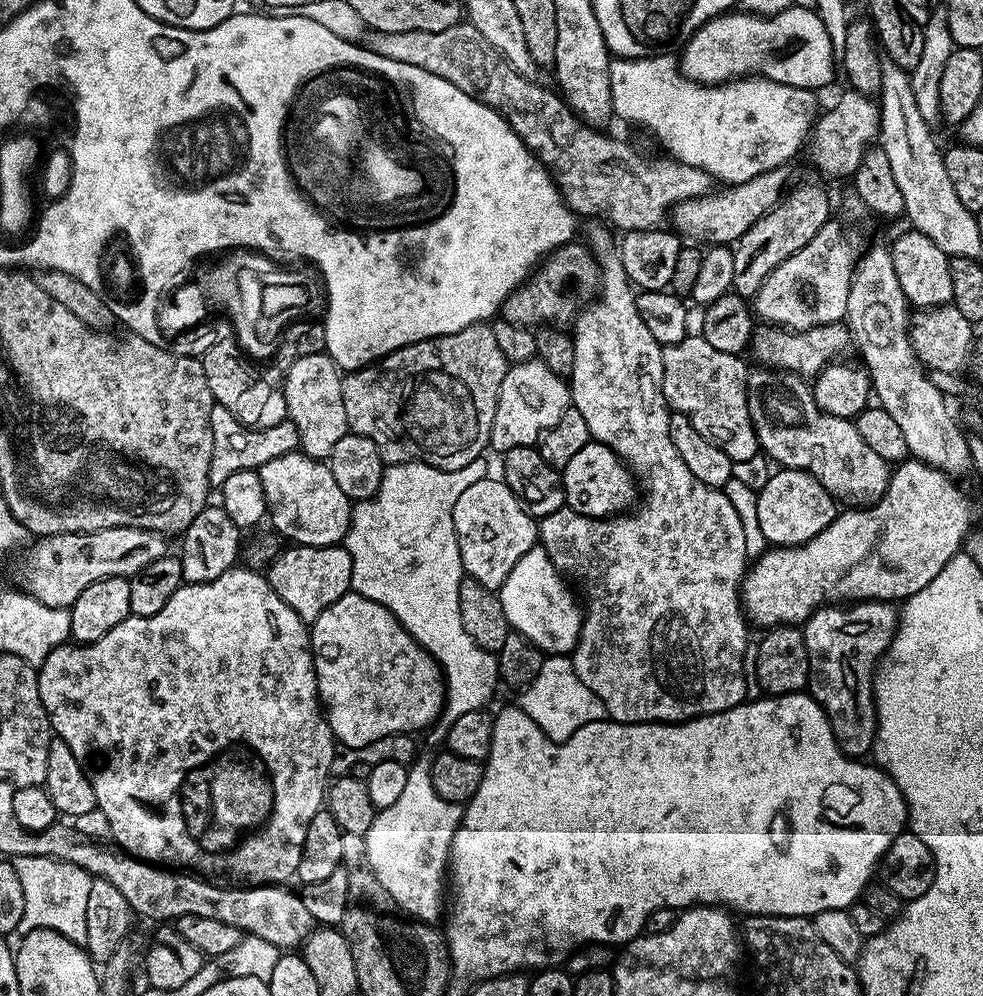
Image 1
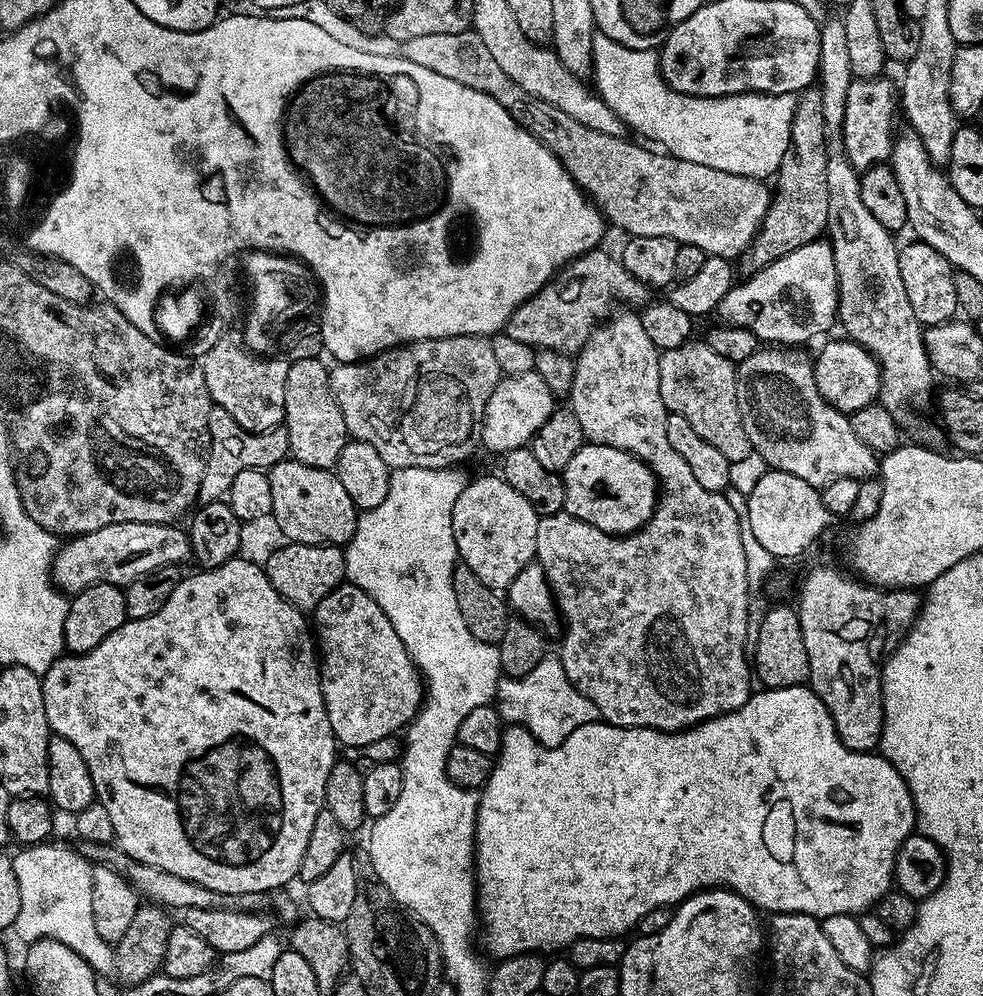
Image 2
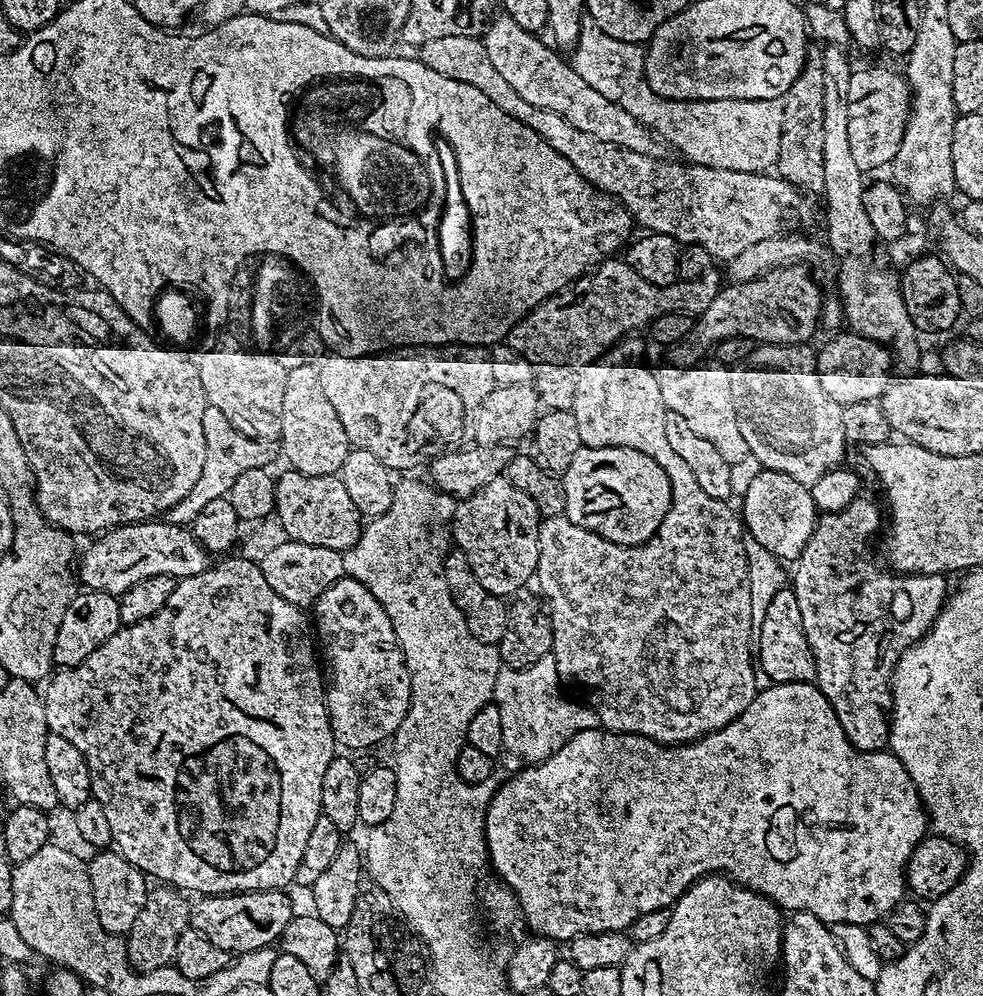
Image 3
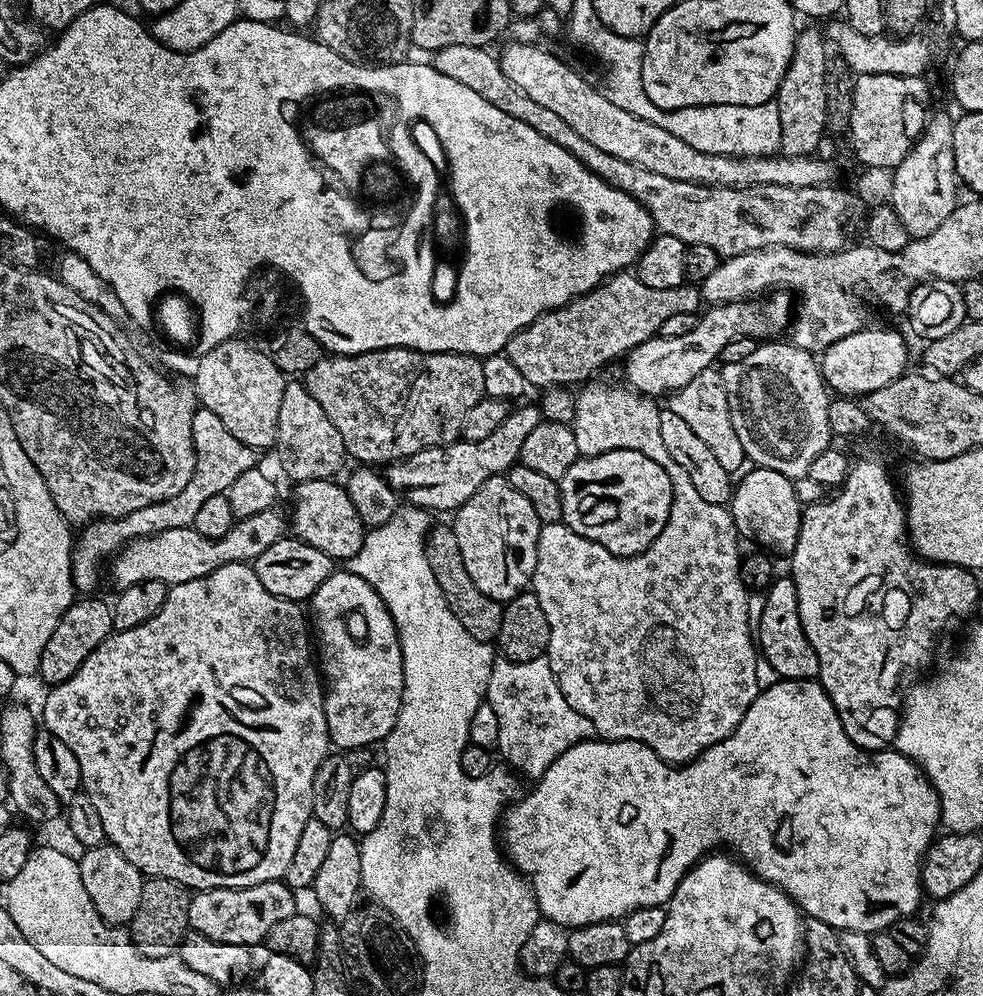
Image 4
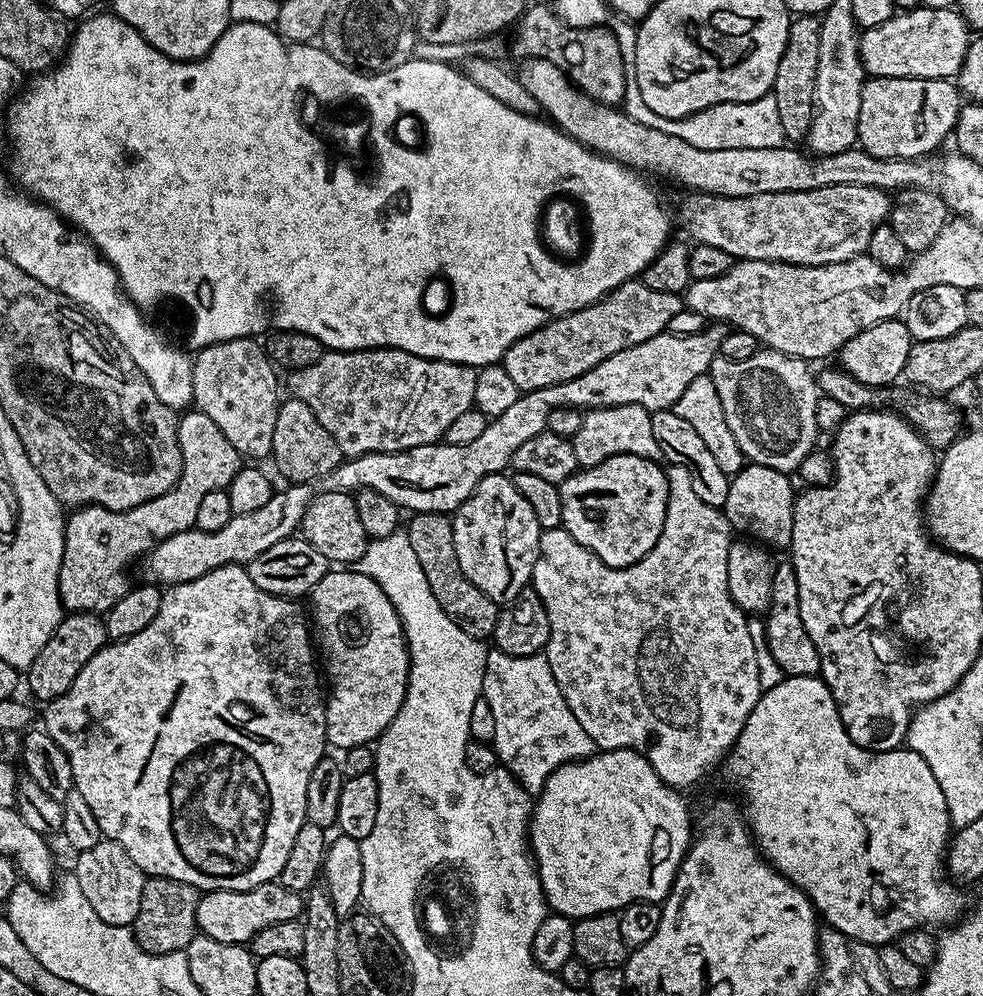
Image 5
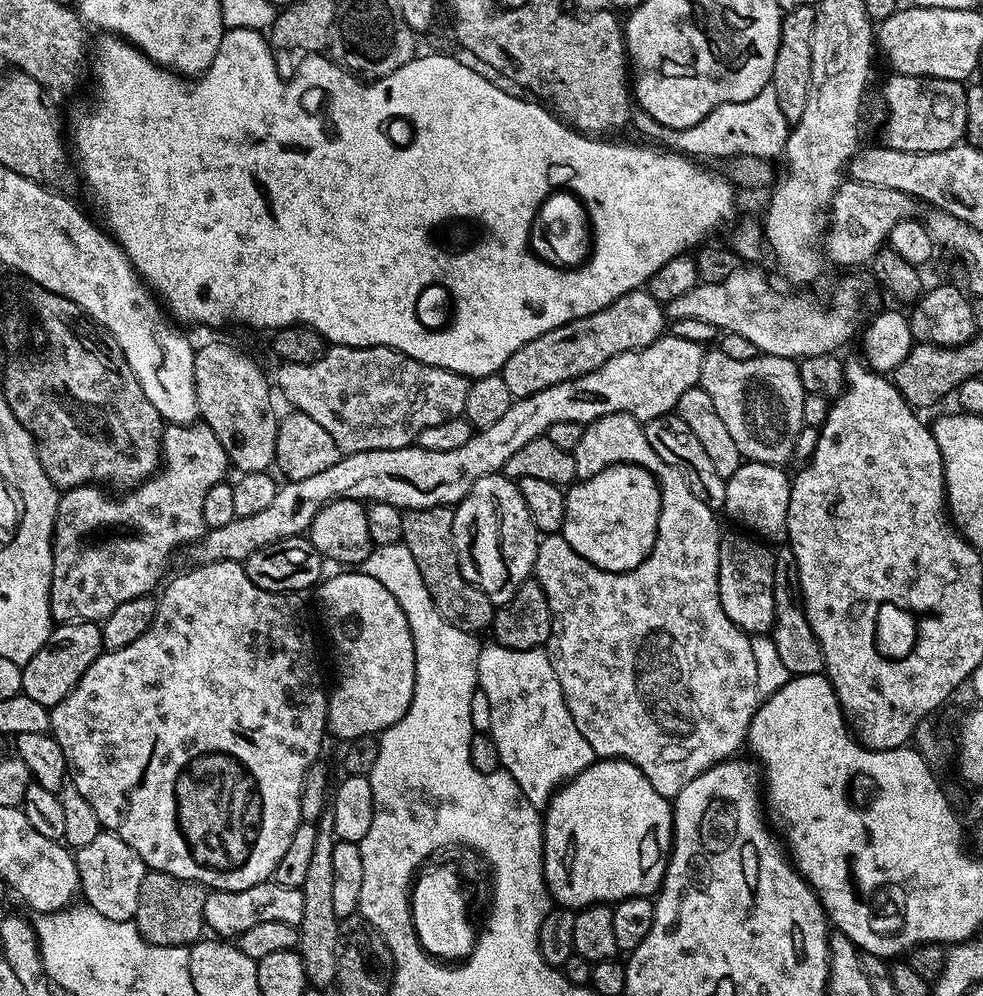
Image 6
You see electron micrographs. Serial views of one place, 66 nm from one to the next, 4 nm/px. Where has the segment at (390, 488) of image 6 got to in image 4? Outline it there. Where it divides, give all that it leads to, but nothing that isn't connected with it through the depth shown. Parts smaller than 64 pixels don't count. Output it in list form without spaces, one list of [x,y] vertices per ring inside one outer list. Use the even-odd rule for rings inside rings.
[[[776,290],[767,298],[714,304],[707,311],[697,319],[690,334],[682,334],[678,338],[666,338],[657,334],[627,353],[622,360],[623,379],[646,396],[667,397],[686,386],[690,378],[702,374],[702,370],[713,367],[720,359],[722,346],[726,346],[726,342],[735,340],[737,336],[748,336],[757,342],[783,337],[780,335],[789,331],[794,319],[794,296],[787,290]],[[535,403],[525,408],[513,407],[490,436],[481,441],[460,438],[450,444],[439,444],[437,448],[423,448],[418,454],[387,465],[388,485],[413,505],[427,508],[433,513],[451,513],[466,503],[490,477],[507,473],[519,461],[526,434],[530,434],[541,419],[541,411]],[[279,507],[262,510],[262,514],[245,516],[237,519],[229,532],[220,540],[211,540],[193,528],[175,528],[162,530],[157,536],[143,536],[131,540],[124,548],[116,553],[112,564],[112,580],[117,589],[134,586],[134,582],[166,582],[167,584],[181,584],[190,582],[194,578],[202,578],[218,566],[227,564],[246,564],[254,562],[258,554],[263,554],[266,546],[274,546],[274,542],[285,539],[286,516],[279,512]]]

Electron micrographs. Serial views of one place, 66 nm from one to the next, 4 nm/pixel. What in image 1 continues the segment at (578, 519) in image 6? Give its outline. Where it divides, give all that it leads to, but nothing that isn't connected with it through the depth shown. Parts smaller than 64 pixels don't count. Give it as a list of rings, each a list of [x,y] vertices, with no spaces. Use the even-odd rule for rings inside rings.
[[[595,442],[582,446],[582,450],[570,458],[562,470],[562,483],[565,505],[580,516],[611,518],[623,513],[632,500],[632,488],[634,492],[633,477],[620,457],[615,456],[605,444]]]

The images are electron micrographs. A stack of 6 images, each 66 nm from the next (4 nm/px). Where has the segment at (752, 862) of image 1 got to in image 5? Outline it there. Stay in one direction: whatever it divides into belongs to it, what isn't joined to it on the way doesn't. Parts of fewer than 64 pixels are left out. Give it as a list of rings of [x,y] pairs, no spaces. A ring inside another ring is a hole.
[[[784,676],[769,692],[768,689],[761,691],[760,701],[756,703],[754,710],[750,710],[750,718],[746,718],[746,726],[742,726],[742,734],[738,734],[738,738],[732,743],[732,748],[722,761],[722,767],[725,778],[730,783],[737,784],[744,795],[742,811],[761,856],[790,883],[808,895],[809,902],[827,927],[837,928],[849,941],[861,940],[877,946],[890,944],[899,941],[901,934],[912,928],[933,926],[932,924],[948,926],[961,919],[965,911],[964,896],[959,892],[961,889],[946,875],[946,849],[950,839],[946,794],[942,794],[942,786],[938,786],[934,770],[926,766],[926,758],[922,754],[913,752],[907,746],[889,752],[871,752],[858,746],[850,738],[839,716],[839,707],[820,676]],[[609,748],[607,750],[600,750],[593,755],[584,757],[583,760],[573,760],[571,764],[563,764],[558,770],[554,770],[554,774],[550,774],[550,778],[544,784],[543,790],[535,797],[532,806],[532,815],[528,821],[528,843],[530,845],[532,859],[536,861],[536,873],[540,875],[544,898],[548,901],[549,909],[551,909],[555,915],[569,916],[570,919],[575,922],[582,918],[586,918],[587,916],[597,916],[603,912],[610,912],[613,914],[619,913],[620,909],[630,906],[634,902],[654,902],[655,904],[663,902],[665,898],[668,897],[669,890],[672,889],[672,883],[680,869],[680,863],[684,861],[684,856],[688,853],[688,849],[691,848],[694,839],[694,816],[691,816],[691,814],[688,813],[688,804],[680,796],[683,795],[681,795],[677,789],[669,786],[666,782],[662,782],[662,778],[658,778],[658,774],[654,772],[654,766],[650,766],[648,759],[640,752],[636,752],[633,748]]]

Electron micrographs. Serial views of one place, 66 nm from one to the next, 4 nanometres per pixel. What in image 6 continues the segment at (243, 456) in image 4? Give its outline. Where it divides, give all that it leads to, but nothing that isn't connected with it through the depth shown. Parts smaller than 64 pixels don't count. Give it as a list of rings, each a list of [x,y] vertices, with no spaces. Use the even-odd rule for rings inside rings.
[[[203,422],[168,424],[160,437],[160,454],[162,463],[156,475],[123,494],[107,496],[103,487],[84,484],[80,488],[67,489],[61,495],[52,540],[50,610],[53,621],[104,621],[114,614],[114,609],[122,606],[122,602],[149,595],[152,587],[165,579],[164,571],[172,560],[172,551],[191,546],[204,535],[202,501],[206,499],[206,490],[221,483],[230,471],[228,455],[222,442],[218,442],[218,434],[214,434],[214,430]]]

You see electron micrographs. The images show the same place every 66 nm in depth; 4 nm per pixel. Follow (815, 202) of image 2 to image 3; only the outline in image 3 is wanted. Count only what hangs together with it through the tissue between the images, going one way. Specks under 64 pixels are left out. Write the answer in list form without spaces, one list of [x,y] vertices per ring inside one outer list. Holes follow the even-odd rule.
[[[816,46],[809,47],[794,86],[783,96],[782,138],[778,142],[778,158],[775,171],[783,180],[795,184],[805,194],[823,193],[822,150],[824,149],[824,128],[822,127],[822,90],[824,89],[824,56]]]

